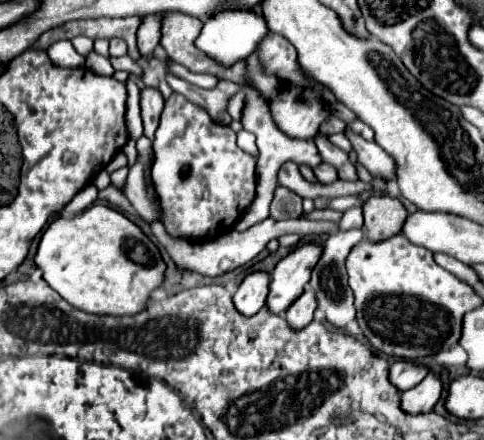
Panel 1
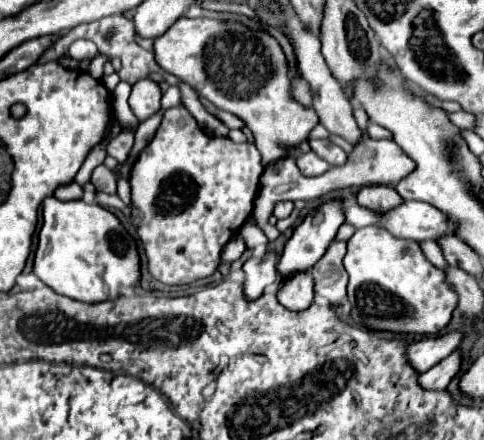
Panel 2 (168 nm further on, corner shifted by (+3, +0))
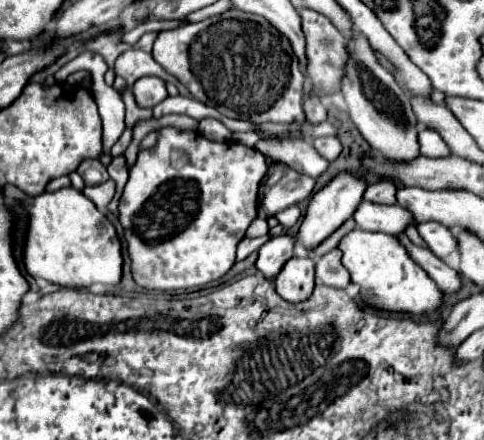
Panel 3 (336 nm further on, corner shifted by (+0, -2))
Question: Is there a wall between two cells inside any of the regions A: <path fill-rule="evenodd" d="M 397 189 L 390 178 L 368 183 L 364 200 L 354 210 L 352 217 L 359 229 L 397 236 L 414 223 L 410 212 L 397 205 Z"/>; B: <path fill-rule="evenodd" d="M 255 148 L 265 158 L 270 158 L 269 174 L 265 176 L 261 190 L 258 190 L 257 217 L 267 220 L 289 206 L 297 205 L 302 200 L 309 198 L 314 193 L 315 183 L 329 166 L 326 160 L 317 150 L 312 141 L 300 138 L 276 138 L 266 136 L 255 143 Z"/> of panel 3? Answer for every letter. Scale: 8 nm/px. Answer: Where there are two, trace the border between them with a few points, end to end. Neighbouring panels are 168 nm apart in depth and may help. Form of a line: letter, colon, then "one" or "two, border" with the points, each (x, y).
A: two, border (364, 200), (387, 204), (395, 203)
B: two, border (272, 163), (274, 161), (285, 163), (300, 173), (308, 174), (315, 179)

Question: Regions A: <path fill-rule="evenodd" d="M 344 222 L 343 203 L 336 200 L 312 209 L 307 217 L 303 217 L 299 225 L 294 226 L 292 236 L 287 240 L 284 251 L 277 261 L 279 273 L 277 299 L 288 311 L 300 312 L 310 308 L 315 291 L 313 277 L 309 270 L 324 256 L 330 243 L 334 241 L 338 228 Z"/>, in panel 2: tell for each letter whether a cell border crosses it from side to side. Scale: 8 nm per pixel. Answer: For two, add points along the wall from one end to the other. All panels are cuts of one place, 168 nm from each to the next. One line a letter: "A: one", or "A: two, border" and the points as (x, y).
A: two, border (309, 271), (296, 272), (278, 286)

